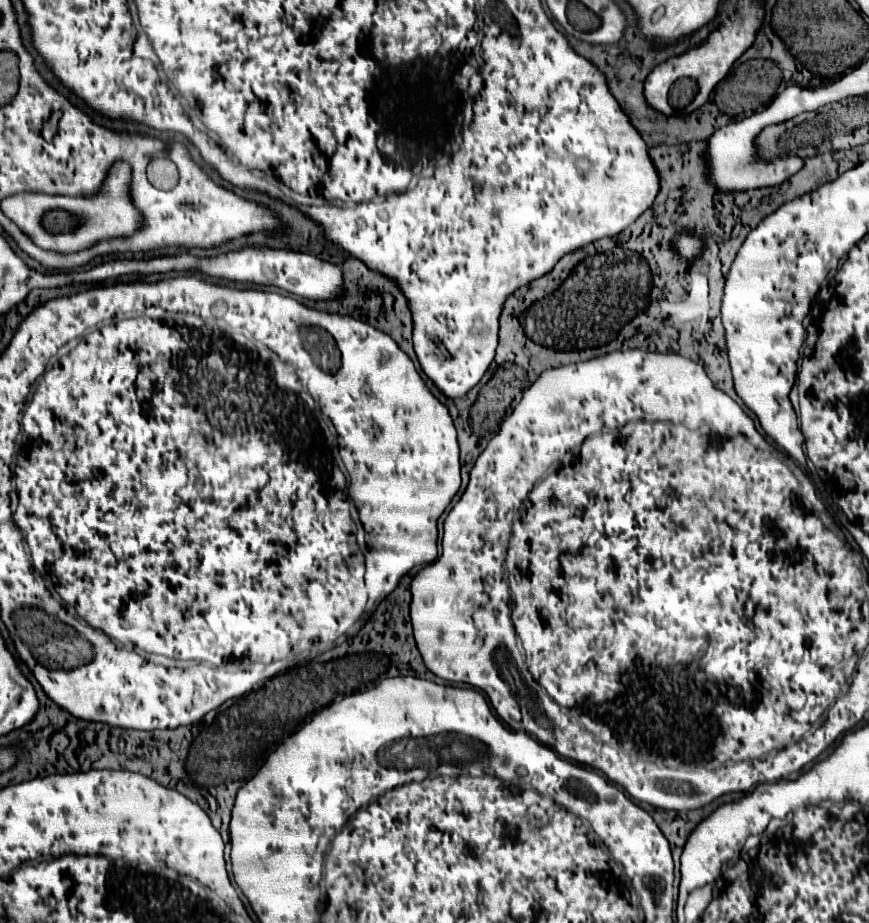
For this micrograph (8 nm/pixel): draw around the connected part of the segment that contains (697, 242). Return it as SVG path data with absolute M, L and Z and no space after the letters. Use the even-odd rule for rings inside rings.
M679 234L677 242L675 242L675 250L685 258L691 260L697 256L697 246L701 246L701 238L693 236L693 234Z

